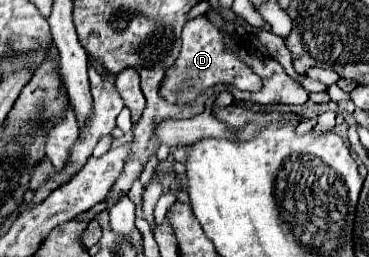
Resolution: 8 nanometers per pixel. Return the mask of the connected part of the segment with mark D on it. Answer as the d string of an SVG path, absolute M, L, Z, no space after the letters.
M198 16L184 26L180 58L176 60L176 66L172 66L166 72L160 94L172 104L188 104L196 100L196 96L202 90L216 84L232 84L240 90L250 90L250 92L256 92L262 88L260 78L234 52L224 48L222 32L214 24L210 24L206 16Z

